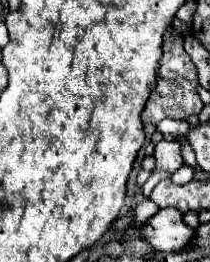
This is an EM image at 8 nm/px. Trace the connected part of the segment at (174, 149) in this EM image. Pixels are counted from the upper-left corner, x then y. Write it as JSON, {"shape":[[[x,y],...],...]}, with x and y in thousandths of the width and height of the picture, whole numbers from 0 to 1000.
{"shape":[[[771,531],[752,553],[738,553],[733,599],[743,599],[743,645],[790,645],[810,660],[857,645],[876,622],[843,538]]]}

